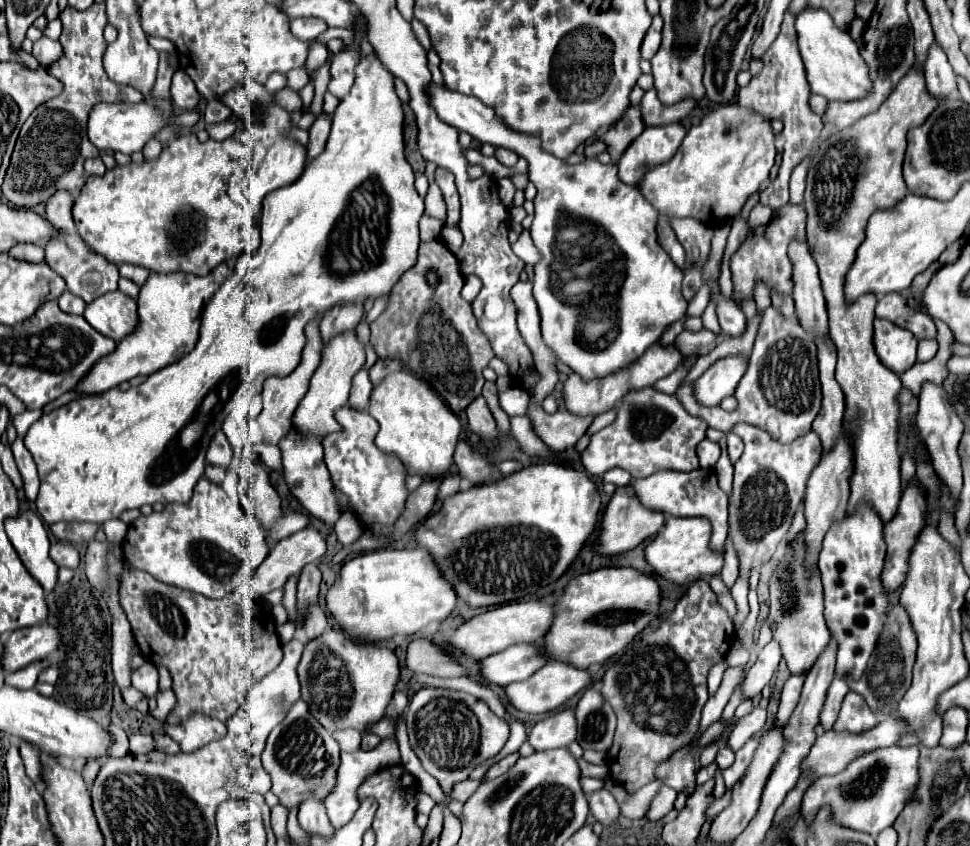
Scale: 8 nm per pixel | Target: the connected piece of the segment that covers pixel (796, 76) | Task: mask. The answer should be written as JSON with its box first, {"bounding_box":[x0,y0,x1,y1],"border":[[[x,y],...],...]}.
{"bounding_box":[738,12,822,210],"border":[[[786,12],[786,20],[782,22],[782,30],[778,40],[770,46],[770,52],[766,54],[764,62],[766,68],[762,70],[760,76],[752,78],[750,84],[746,88],[740,88],[738,92],[738,104],[742,108],[748,108],[752,112],[758,112],[764,120],[782,120],[784,130],[782,136],[786,138],[784,144],[784,158],[782,158],[782,166],[778,172],[778,178],[772,180],[768,184],[768,188],[764,188],[760,192],[760,202],[764,206],[768,206],[770,210],[780,210],[782,206],[788,204],[788,180],[792,174],[792,168],[798,166],[806,156],[814,156],[818,150],[818,136],[822,130],[822,118],[818,114],[814,114],[808,106],[808,98],[810,98],[810,86],[806,84],[806,72],[804,72],[804,64],[802,58],[798,56],[798,42],[796,42],[796,28],[794,28],[794,16],[790,12]]]}

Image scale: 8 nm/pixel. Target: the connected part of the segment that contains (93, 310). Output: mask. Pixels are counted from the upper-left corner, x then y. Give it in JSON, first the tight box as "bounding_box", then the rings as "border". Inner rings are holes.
{"bounding_box":[84,290,138,342],"border":[[[120,290],[108,292],[86,306],[84,318],[114,342],[132,334],[138,326],[138,304]]]}

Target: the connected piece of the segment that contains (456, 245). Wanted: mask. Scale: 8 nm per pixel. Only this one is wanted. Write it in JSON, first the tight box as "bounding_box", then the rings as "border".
{"bounding_box":[440,226,462,254],"border":[[[444,226],[442,232],[440,232],[440,238],[450,246],[450,250],[456,254],[462,246],[462,232],[458,228],[450,228],[450,226]]]}

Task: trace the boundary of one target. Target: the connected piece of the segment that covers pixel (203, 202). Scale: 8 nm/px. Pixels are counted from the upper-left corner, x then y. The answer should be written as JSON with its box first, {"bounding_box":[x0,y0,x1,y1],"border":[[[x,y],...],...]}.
{"bounding_box":[74,131,260,276],"border":[[[236,131],[233,136],[222,140],[222,142],[216,142],[216,140],[208,140],[208,142],[198,142],[196,134],[180,134],[176,140],[172,140],[160,154],[160,158],[156,160],[146,160],[144,164],[134,164],[130,162],[128,166],[116,166],[114,170],[108,170],[104,176],[90,176],[80,192],[80,196],[76,198],[74,202],[74,222],[76,222],[76,228],[80,232],[80,236],[84,238],[86,244],[90,244],[90,248],[96,252],[96,254],[102,254],[106,256],[110,262],[114,264],[136,264],[136,266],[144,266],[152,272],[190,272],[190,274],[200,274],[204,276],[206,272],[210,272],[212,268],[216,268],[220,262],[228,260],[228,258],[234,258],[238,256],[240,252],[246,254],[246,252],[256,252],[260,248],[260,220],[258,216],[248,216],[238,204],[234,204],[228,196],[228,182],[240,182],[246,178],[246,172],[250,168],[250,160],[252,160],[252,148],[250,148],[250,137],[246,131]]]}

